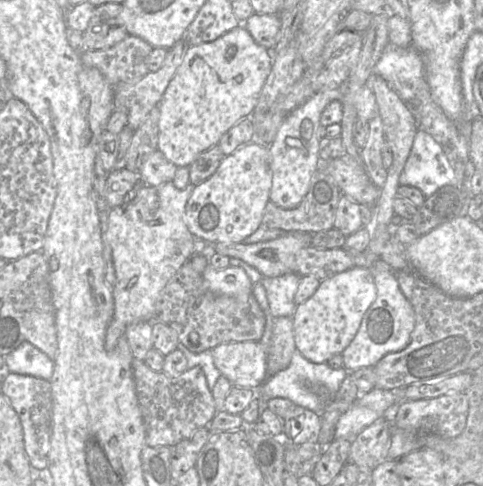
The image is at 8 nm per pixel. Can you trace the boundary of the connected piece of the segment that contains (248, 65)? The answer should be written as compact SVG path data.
M241 23L238 27L228 31L214 41L202 43L194 46L187 46L183 60L178 67L173 78L169 82L165 93L159 102L159 133L158 133L158 150L163 153L168 161L177 167L189 167L197 157L203 152L217 145L223 136L230 128L237 124L240 120L250 118L251 114L258 103L258 99L266 79L271 71L273 60L270 57L268 50L259 45Z

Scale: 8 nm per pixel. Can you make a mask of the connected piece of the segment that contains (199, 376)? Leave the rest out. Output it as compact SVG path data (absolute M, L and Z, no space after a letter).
M134 358L132 372L147 446L173 447L198 429L208 426L218 412L204 371L198 366L177 377L170 377L163 371L153 371L144 361Z

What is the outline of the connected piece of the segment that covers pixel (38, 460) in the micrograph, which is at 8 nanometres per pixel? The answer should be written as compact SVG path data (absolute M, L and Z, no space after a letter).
M8 373L2 382L2 394L17 413L22 429L24 449L30 465L38 470L47 467L52 435L52 394L48 380L30 375Z

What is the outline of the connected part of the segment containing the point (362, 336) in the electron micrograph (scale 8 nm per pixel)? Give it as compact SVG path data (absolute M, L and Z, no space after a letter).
M381 259L377 260L370 269L377 297L364 314L355 337L342 352L344 368L348 372L362 367L374 367L387 354L403 350L408 345L415 327L413 306L399 287L396 272Z

